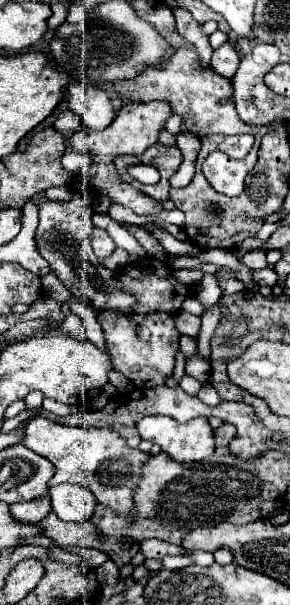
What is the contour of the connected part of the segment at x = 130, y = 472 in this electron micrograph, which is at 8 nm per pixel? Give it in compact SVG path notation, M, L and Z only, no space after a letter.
M32 417L22 421L18 429L22 429L20 443L24 447L54 463L56 479L48 481L50 487L60 483L76 483L90 489L96 501L116 509L120 515L128 515L132 511L132 489L140 479L140 465L150 457L150 453L128 447L126 441L112 429L66 427L46 417Z

